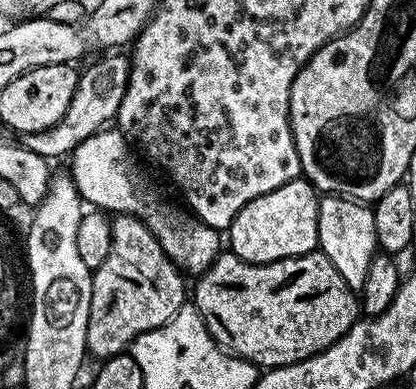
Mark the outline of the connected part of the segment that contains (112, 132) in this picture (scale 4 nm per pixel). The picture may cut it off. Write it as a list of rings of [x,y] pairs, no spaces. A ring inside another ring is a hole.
[[[115,127],[102,129],[85,139],[69,157],[69,172],[75,179],[75,186],[79,188],[79,196],[84,202],[91,204],[92,201],[95,204],[92,206],[108,214],[137,217],[144,221],[149,231],[153,231],[157,243],[161,243],[165,255],[169,255],[179,270],[187,275],[202,273],[221,252],[220,234],[212,231],[208,225],[197,223],[194,216],[179,217],[177,210],[163,209],[159,201],[147,201],[146,195],[139,193],[138,179],[131,177],[131,153],[133,154],[132,146],[125,143],[123,134]]]

